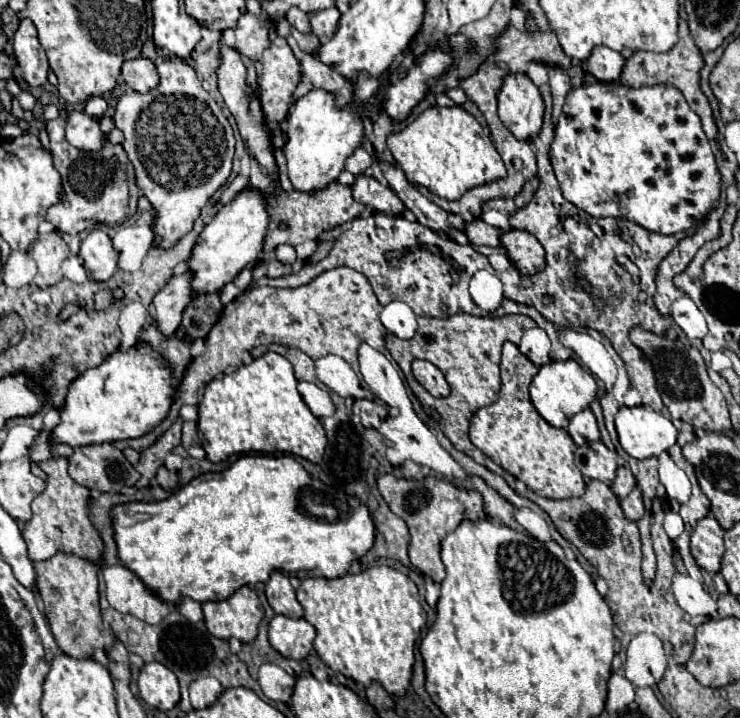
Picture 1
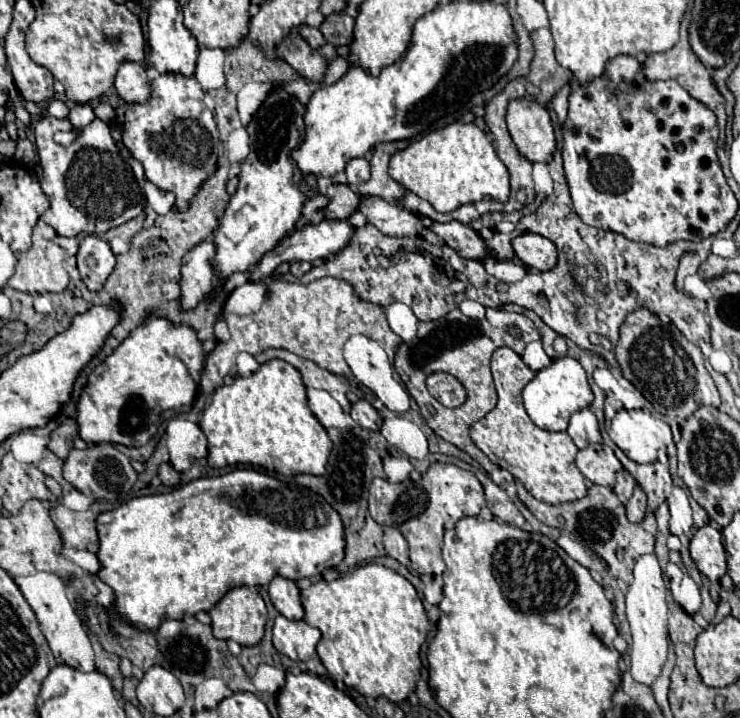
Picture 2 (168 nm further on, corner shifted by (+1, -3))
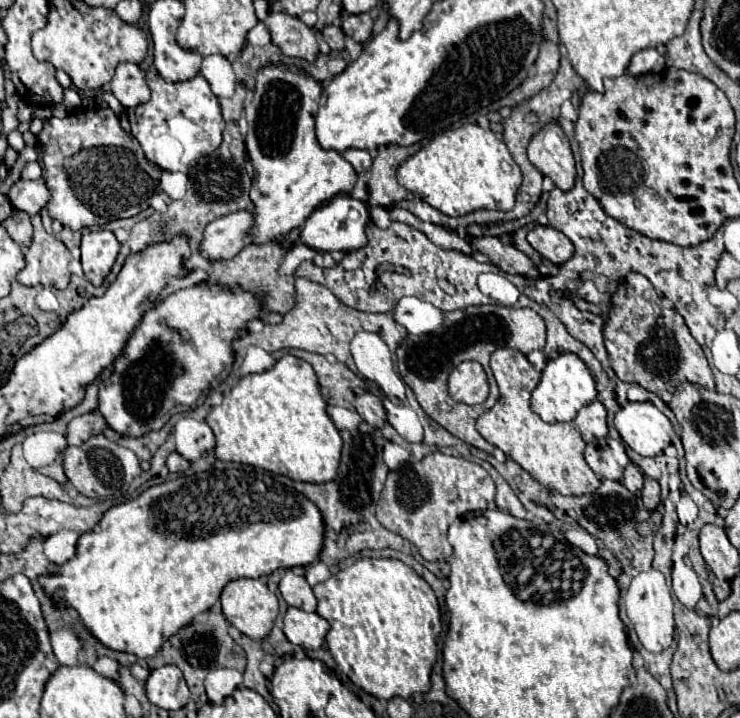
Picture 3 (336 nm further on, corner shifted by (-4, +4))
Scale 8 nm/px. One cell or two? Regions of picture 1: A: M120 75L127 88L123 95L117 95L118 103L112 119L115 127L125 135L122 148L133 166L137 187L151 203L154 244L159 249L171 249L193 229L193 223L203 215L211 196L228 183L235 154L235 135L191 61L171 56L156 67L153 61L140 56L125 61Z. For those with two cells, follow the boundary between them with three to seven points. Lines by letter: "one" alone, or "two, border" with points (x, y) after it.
A: two, border (156, 67), (159, 80), (151, 90), (140, 93), (126, 88)

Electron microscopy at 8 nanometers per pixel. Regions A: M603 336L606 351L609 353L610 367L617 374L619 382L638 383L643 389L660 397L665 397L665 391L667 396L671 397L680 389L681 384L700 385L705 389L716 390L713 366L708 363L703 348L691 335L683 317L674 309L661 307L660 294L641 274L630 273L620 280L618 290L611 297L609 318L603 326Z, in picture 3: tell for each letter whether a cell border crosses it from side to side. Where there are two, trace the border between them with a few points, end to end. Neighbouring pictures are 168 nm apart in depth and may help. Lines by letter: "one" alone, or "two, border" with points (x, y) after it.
A: one

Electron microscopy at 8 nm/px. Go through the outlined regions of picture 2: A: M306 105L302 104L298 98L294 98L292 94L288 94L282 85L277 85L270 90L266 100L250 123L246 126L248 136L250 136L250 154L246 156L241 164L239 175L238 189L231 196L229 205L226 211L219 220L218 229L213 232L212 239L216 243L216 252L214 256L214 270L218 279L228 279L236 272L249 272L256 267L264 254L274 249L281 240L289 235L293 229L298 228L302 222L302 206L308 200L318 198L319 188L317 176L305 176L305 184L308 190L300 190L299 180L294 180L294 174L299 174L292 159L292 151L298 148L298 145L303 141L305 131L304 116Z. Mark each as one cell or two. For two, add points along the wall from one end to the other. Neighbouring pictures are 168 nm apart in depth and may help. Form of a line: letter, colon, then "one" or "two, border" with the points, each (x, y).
A: one

